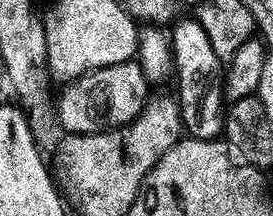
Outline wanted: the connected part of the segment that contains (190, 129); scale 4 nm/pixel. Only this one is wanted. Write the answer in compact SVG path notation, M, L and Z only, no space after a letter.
M182 17L173 24L173 27L172 71L174 75L178 74L176 98L178 108L182 110L185 134L198 139L217 139L223 134L228 108L224 102L223 60L218 58L216 49L212 49L212 41L208 41L197 19Z

